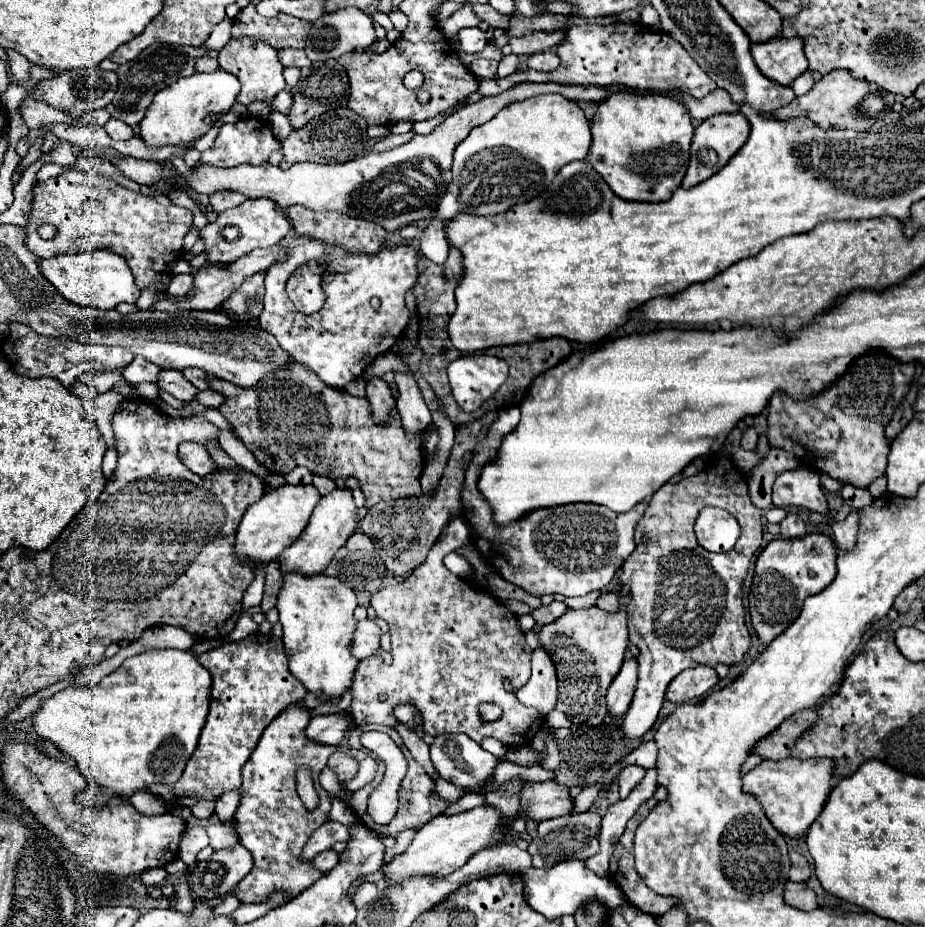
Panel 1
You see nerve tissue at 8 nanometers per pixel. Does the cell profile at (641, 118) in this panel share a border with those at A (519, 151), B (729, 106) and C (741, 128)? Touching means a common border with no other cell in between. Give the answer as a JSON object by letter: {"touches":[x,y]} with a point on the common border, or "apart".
{"A":{"touches":[591,140]},"B":{"touches":[686,107]},"C":{"touches":[689,157]}}

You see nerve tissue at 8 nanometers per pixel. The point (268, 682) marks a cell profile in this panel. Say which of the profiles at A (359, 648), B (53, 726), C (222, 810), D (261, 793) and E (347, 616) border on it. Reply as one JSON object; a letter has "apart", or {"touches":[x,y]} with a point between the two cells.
{"A":"apart","B":{"touches":[205,721]},"C":{"touches":[227,792]},"D":{"touches":[259,739]},"E":{"touches":[289,667]}}

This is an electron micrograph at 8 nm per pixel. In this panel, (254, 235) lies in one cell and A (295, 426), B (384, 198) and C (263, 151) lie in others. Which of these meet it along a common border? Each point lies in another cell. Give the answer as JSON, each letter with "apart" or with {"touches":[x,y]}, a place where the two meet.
{"A":"apart","B":{"touches":[268,198]},"C":"apart"}

